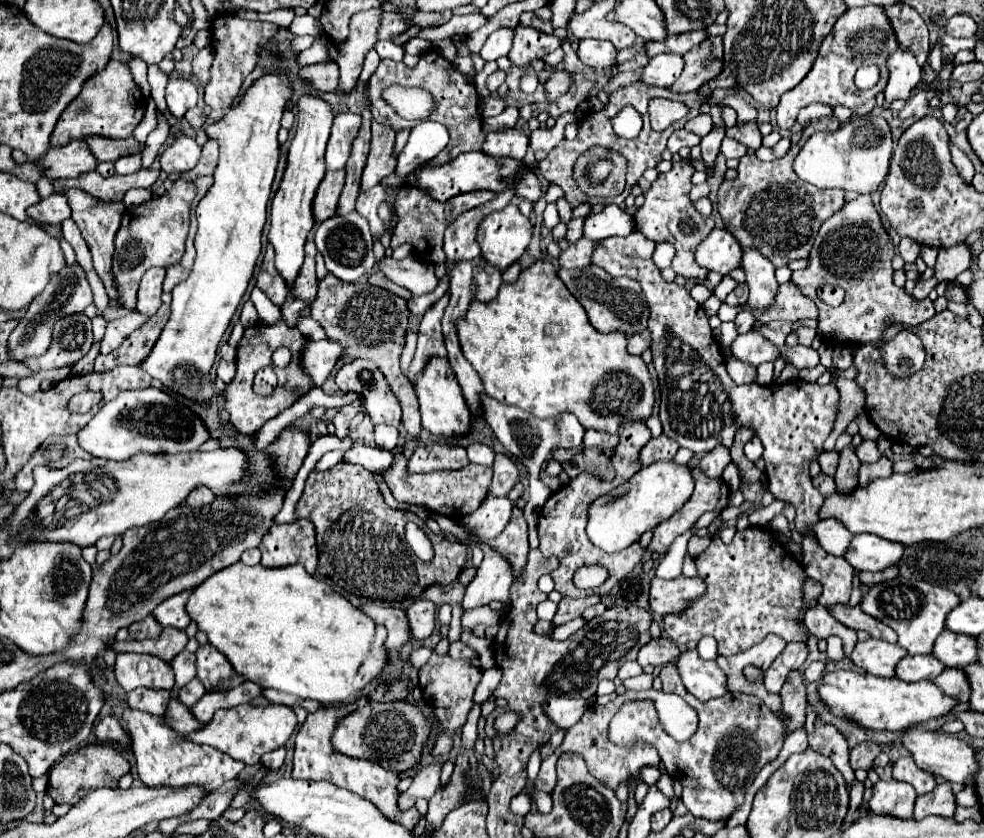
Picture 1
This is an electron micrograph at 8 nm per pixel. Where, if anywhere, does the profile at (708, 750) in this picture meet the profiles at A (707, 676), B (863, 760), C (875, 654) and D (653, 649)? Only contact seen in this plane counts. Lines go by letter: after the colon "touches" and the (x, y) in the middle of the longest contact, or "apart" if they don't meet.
A: touches (690, 693)
B: apart
C: apart
D: touches (666, 664)

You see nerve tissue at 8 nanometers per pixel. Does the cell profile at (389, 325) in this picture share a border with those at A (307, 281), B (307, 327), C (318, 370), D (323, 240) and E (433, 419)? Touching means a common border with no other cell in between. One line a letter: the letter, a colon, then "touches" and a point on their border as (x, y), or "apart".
A: touches (316, 293)
B: touches (320, 325)
C: touches (338, 344)
D: touches (342, 280)
E: touches (418, 408)

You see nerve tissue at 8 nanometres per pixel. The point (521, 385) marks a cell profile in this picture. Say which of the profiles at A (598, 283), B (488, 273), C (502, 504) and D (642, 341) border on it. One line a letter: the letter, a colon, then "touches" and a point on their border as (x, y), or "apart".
A: touches (585, 310)
B: touches (491, 298)
C: apart
D: touches (628, 351)

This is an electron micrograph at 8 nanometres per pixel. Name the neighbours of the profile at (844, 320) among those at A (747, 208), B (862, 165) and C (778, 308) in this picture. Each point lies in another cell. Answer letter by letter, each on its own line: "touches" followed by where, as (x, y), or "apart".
A: touches (820, 227)
B: touches (862, 193)
C: touches (807, 297)

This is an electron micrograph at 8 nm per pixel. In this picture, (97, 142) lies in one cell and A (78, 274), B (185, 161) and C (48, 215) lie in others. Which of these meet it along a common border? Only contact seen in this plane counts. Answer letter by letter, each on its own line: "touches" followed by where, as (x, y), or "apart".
A: apart
B: apart
C: apart

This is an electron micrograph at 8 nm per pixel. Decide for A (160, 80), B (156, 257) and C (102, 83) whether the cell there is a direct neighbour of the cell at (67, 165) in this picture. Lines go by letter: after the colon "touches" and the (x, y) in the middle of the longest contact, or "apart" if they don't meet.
A: apart
B: apart
C: touches (66, 143)

